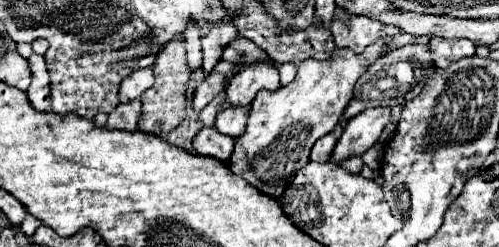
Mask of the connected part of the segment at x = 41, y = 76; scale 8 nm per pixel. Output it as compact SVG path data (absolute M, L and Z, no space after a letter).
M31 55L29 65L33 71L33 81L31 81L31 87L27 91L27 97L37 111L49 113L49 111L53 111L51 109L51 89L49 89L51 81L49 81L45 59L41 55Z

